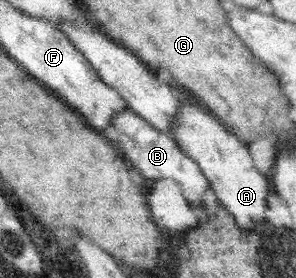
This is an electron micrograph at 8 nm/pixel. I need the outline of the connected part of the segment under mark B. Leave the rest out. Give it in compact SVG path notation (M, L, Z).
M123 110L113 118L113 127L117 130L119 136L115 141L122 150L122 154L132 162L132 166L137 168L145 178L146 182L154 182L156 180L173 180L175 184L180 186L182 195L191 204L191 208L202 214L203 208L203 192L210 188L210 182L206 176L199 171L198 164L190 156L181 150L173 138L158 130L147 119L138 115L135 111Z

